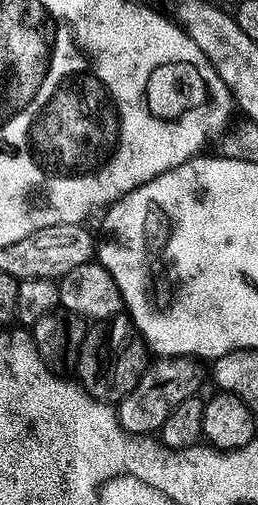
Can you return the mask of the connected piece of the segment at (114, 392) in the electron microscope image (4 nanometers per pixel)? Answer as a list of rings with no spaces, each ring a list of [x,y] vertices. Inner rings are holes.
[[[120,314],[109,320],[92,323],[83,336],[83,345],[79,351],[78,383],[83,391],[95,401],[123,400],[133,390],[133,386],[137,386],[143,374],[145,359],[143,360],[142,351],[144,352],[144,349],[137,339],[137,333],[126,315]]]

